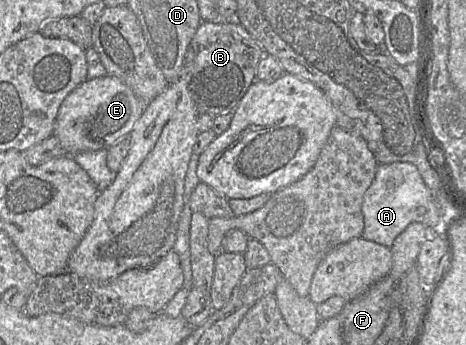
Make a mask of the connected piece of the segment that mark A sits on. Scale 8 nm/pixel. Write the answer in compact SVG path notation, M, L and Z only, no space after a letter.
M410 162L378 164L375 178L363 197L362 213L362 237L387 247L391 247L395 238L412 222L433 228L441 220L438 199L426 186L418 168Z

